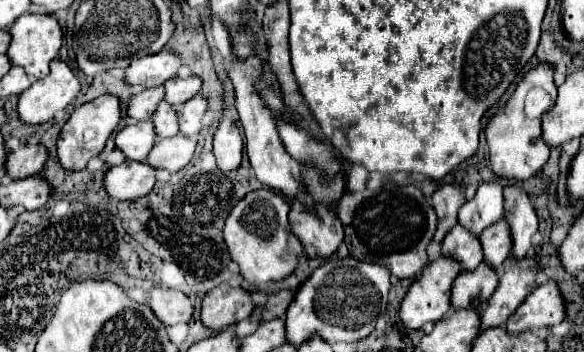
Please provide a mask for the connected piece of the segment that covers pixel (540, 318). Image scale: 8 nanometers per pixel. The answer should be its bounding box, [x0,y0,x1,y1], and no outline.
[505,281,565,333]

